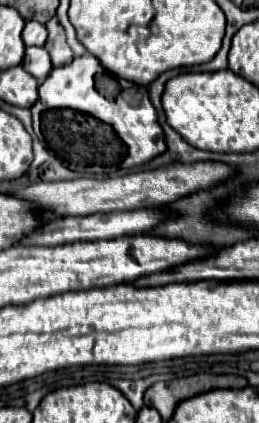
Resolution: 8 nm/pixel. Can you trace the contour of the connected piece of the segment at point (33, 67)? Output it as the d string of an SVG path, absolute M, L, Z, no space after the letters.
M26 47L26 53L24 53L24 59L22 59L22 67L38 79L38 83L42 83L50 69L52 69L52 63L50 63L50 57L48 57L48 51L44 47Z

